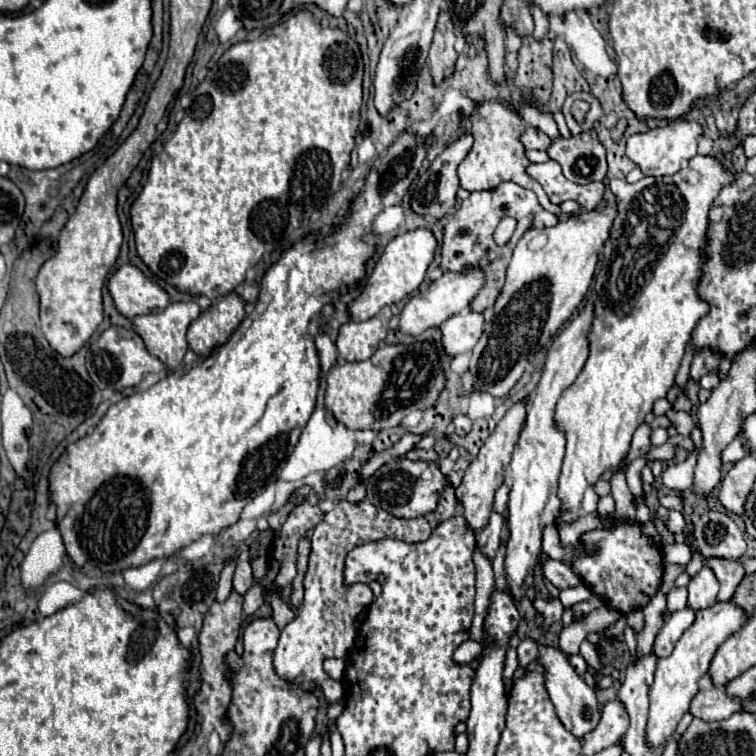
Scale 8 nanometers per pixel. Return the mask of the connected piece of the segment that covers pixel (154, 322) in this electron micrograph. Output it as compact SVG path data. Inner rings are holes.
M186 300L186 302L172 302L166 310L162 312L152 312L152 314L144 314L144 316L136 316L134 318L134 328L136 332L142 336L146 350L156 356L168 370L176 368L186 350L188 350L188 342L186 342L186 330L190 326L190 322L194 318L198 318L200 314L200 306L196 300Z

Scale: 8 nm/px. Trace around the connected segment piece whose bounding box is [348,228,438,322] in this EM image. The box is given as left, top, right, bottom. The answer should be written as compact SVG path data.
M416 228L412 232L406 232L402 236L396 236L382 252L380 260L376 262L372 274L368 276L362 294L348 306L352 320L362 322L362 320L370 320L374 318L374 314L378 314L378 310L382 310L388 304L396 304L402 298L406 298L408 294L416 292L418 286L422 284L422 280L426 278L426 270L428 266L434 262L434 252L436 252L436 236L432 234L432 230L428 228Z

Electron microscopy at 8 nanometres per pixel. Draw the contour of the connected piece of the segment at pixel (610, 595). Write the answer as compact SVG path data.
M614 520L610 530L586 532L580 542L598 546L596 556L582 556L572 564L572 570L584 580L588 588L594 590L608 606L620 610L622 614L630 610L644 608L646 602L658 592L662 578L662 556L660 548L652 546L650 540L640 532L638 524L628 524Z

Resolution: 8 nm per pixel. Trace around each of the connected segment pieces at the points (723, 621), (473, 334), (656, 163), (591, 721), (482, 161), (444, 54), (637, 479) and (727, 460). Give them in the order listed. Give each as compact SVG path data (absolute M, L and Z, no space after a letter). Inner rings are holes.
M718 602L708 610L698 610L694 624L682 634L674 652L666 658L658 658L654 684L650 686L650 714L646 740L652 748L664 744L680 724L682 716L688 712L692 698L698 694L698 682L704 674L708 674L708 664L716 654L716 648L732 634L736 634L750 620L748 612L742 610L736 602Z
M466 308L462 314L454 314L450 320L446 320L440 330L446 354L458 356L478 344L484 330L484 314Z
M674 120L666 126L658 126L658 128L652 128L652 130L646 130L646 132L638 132L638 134L632 134L628 138L628 148L626 148L626 154L632 162L636 162L640 166L640 170L646 174L646 176L670 176L670 174L676 174L678 170L686 168L690 158L696 156L696 150L698 150L698 142L702 138L704 130L698 122L692 122L692 120Z
M542 646L540 648L540 658L538 662L544 664L546 672L544 672L544 678L546 678L546 688L548 688L548 694L550 694L550 700L556 708L556 714L560 718L560 722L578 738L582 740L586 734L590 734L590 730L594 730L594 726L598 726L598 718L600 718L600 710L598 710L598 700L596 700L596 694L594 690L574 672L574 668L568 664L566 660L566 654L562 654L560 650L556 648L550 648L550 646Z
M486 102L486 104L480 104L474 108L474 114L470 116L470 122L472 122L472 134L474 134L474 146L470 150L470 154L466 156L466 160L460 164L458 168L458 176L460 176L460 186L468 192L476 192L476 190L492 190L496 188L500 182L506 182L506 180L512 180L524 188L530 188L536 192L540 204L560 216L562 210L560 206L552 204L548 198L546 198L546 192L542 190L542 186L530 178L526 174L526 168L530 166L530 160L526 158L526 148L522 146L520 142L520 136L522 136L522 130L526 130L526 122L520 118L520 114L514 114L512 110L504 108L502 104L498 102Z
M440 12L436 30L434 30L434 40L430 46L430 68L434 74L434 82L442 82L446 76L450 76L454 62L456 62L456 34L454 34L454 24L446 12Z
M638 458L628 466L628 472L626 472L626 482L628 482L632 496L636 498L636 504L644 504L644 490L642 490L642 474L640 472L646 464L648 464L646 458Z
M736 436L736 440L722 452L722 458L724 458L724 464L734 464L742 460L746 454L750 454L750 450L746 450L746 442L742 442L742 438Z

